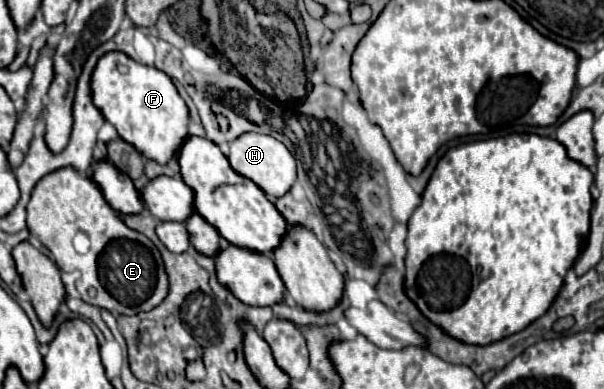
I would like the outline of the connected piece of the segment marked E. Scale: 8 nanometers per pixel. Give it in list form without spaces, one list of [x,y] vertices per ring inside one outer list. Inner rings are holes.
[[[73,167],[45,175],[27,205],[27,229],[45,245],[65,273],[75,273],[75,287],[89,305],[119,315],[137,315],[157,307],[169,293],[169,279],[157,247],[141,233],[129,229],[105,201],[99,185]],[[77,231],[87,233],[91,249],[81,255],[73,249]]]

